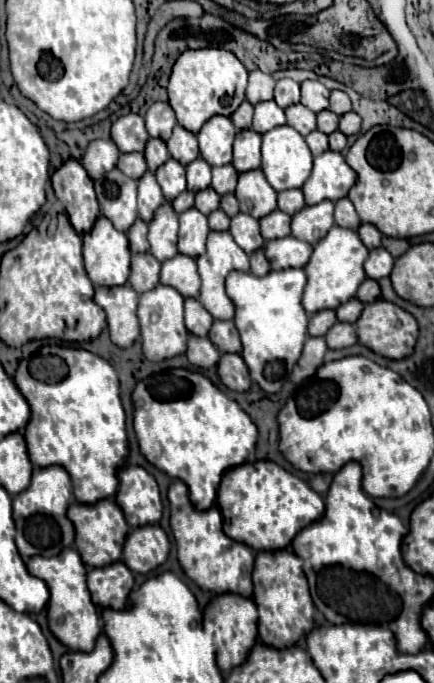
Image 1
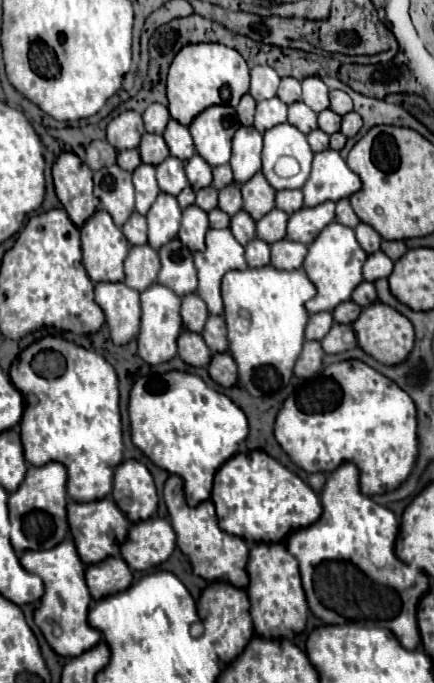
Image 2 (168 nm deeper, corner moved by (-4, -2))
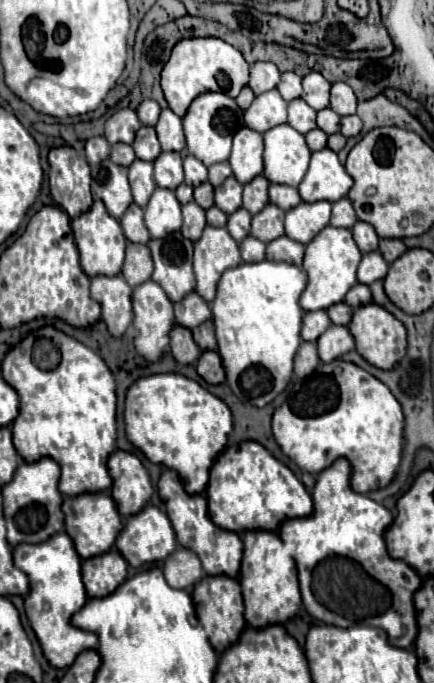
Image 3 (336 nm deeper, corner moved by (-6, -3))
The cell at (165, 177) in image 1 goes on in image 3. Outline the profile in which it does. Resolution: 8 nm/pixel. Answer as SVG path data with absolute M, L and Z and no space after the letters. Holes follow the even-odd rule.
M161 153L153 161L153 177L159 187L177 189L183 183L183 155L181 153Z

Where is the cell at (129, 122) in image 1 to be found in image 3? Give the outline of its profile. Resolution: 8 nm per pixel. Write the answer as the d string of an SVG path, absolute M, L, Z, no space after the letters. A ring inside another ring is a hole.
M119 109L115 111L105 123L105 139L113 143L131 143L135 139L141 121L133 109Z

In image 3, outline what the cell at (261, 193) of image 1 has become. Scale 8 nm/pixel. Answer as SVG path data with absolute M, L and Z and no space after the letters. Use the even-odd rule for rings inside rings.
M263 175L255 177L251 183L247 183L243 187L243 207L251 215L259 213L265 207L265 203L269 201L269 191L267 189L269 189L269 181Z

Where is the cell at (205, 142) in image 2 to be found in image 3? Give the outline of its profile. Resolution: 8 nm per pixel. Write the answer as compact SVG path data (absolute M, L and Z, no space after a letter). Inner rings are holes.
M207 91L197 95L193 103L189 105L185 117L183 117L183 131L185 131L185 143L187 153L201 159L207 167L213 163L221 163L229 159L231 153L231 139L243 125L243 111L237 107L235 99L221 91Z

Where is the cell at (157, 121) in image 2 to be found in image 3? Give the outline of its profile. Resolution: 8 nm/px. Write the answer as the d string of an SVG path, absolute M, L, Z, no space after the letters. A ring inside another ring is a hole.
M143 99L137 107L137 115L143 125L155 125L159 119L159 113L161 113L161 109L159 109L157 101L153 101L153 99Z

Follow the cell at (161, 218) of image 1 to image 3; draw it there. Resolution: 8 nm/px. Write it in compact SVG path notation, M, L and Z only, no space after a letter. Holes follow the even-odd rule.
M157 187L145 207L145 225L153 239L181 229L181 205L171 189Z

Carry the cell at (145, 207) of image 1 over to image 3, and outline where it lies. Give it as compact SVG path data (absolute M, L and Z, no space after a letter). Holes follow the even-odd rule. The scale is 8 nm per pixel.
M135 159L129 167L129 185L133 191L133 201L139 207L145 207L157 187L157 183L153 179L153 165L147 161Z

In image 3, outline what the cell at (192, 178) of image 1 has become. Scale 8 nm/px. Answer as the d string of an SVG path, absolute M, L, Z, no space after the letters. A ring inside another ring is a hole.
M187 155L183 159L183 171L185 171L185 183L191 187L197 187L207 181L207 167L193 155Z

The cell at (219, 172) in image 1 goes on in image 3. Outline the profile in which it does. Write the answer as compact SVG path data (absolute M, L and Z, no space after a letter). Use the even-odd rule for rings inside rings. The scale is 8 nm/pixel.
M223 161L223 163L215 163L215 165L209 167L209 183L211 183L213 187L221 185L229 175L231 175L231 167L229 167L227 161Z

